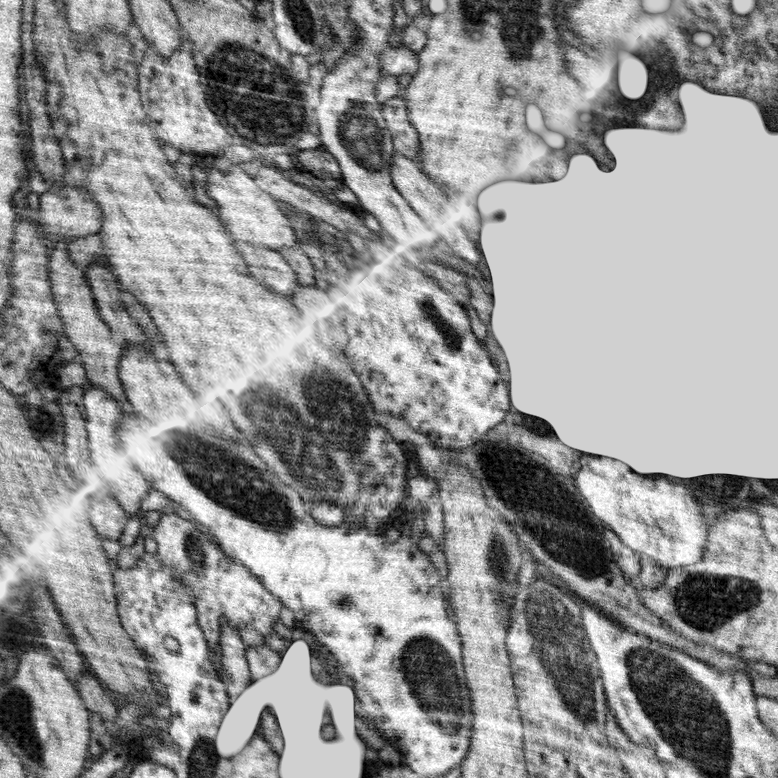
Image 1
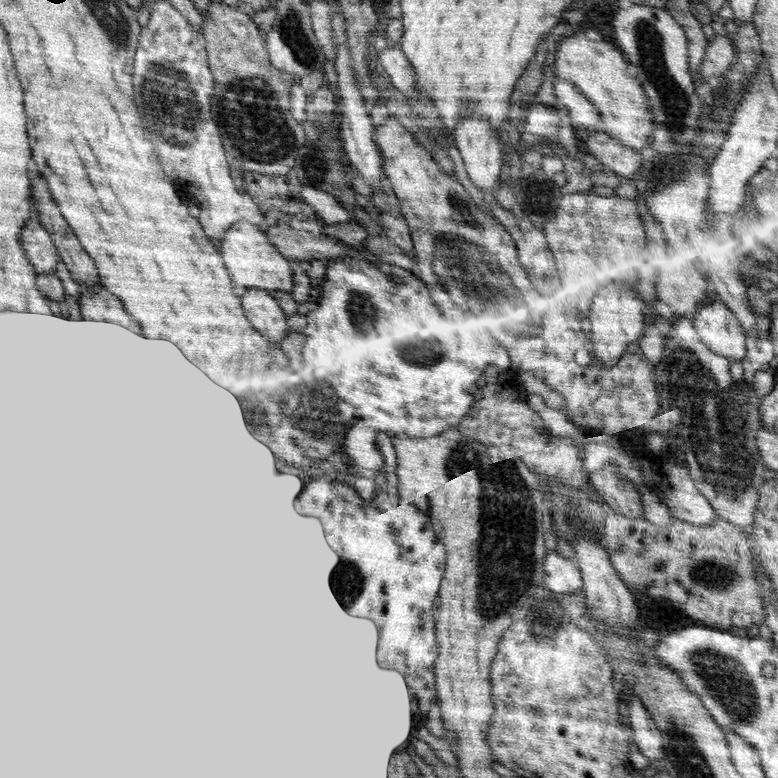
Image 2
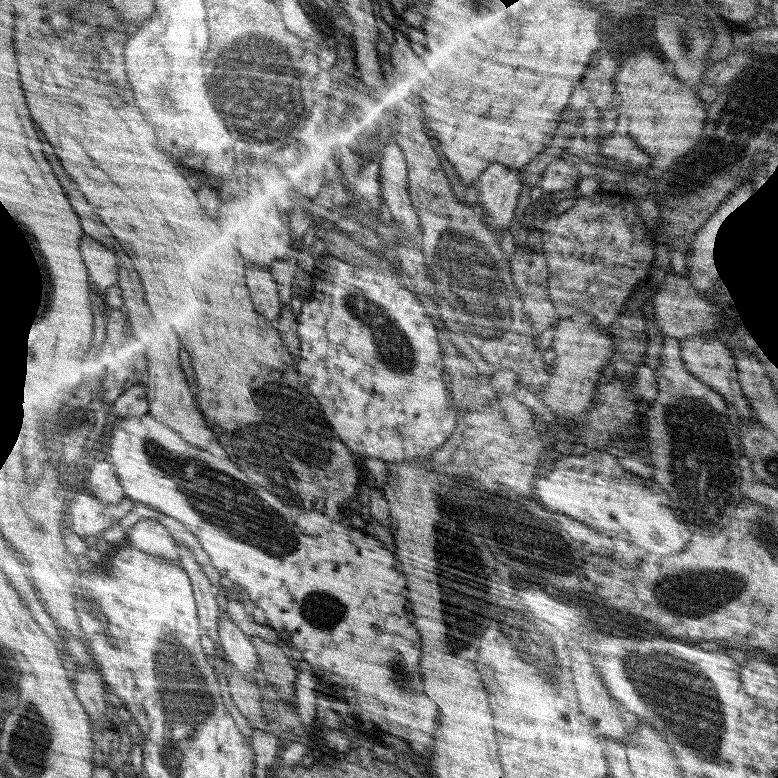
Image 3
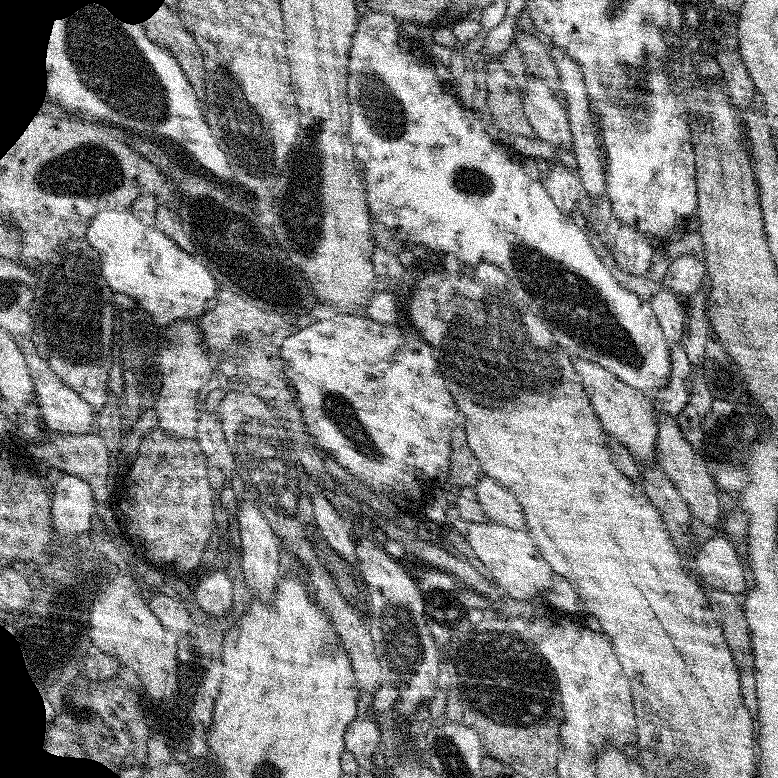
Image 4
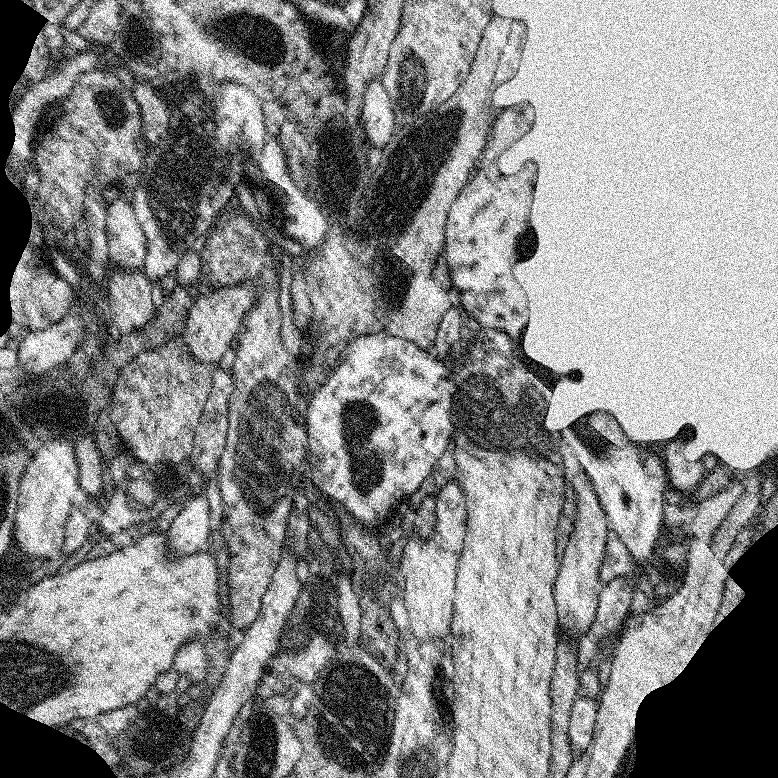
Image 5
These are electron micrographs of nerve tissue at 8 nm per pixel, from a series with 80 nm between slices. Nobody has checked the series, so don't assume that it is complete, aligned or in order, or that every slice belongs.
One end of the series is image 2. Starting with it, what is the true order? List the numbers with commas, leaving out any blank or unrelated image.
2, 5, 3, 4, 1

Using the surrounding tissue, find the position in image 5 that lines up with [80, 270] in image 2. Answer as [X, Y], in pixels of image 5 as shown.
[566, 687]

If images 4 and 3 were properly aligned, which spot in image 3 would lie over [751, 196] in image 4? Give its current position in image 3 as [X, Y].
[50, 600]

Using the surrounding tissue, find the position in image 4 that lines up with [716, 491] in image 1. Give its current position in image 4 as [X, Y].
[68, 281]

